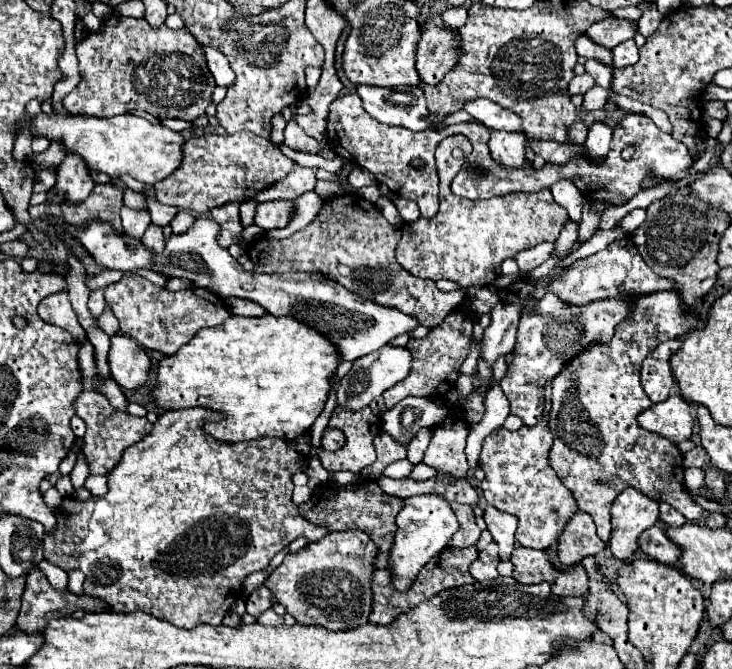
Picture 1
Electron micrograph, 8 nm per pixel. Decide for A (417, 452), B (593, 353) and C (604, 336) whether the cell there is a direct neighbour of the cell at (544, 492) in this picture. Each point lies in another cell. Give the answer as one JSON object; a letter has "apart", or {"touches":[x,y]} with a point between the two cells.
{"A":"apart","B":{"touches":[555,470]},"C":{"touches":[532,425]}}

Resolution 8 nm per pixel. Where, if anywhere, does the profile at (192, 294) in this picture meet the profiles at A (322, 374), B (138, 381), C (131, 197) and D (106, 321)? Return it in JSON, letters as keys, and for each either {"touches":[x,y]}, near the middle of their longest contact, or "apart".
{"A":{"touches":[194,337]},"B":{"touches":[136,342]},"C":"apart","D":{"touches":[114,315]}}

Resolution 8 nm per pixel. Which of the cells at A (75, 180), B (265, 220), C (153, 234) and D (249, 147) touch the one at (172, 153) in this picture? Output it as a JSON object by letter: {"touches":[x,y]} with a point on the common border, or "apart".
{"A":{"touches":[81,158]},"B":"apart","C":"apart","D":{"touches":[177,168]}}

